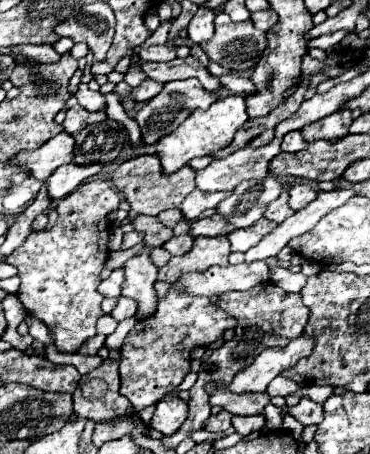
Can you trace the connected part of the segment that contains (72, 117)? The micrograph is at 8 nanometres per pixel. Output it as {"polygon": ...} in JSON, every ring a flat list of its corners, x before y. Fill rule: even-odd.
{"polygon":[[74,105,72,109,66,111,66,119,64,119,62,125,64,125,64,131,72,135,72,133,76,133,76,131,80,131,80,129,92,125,92,123,104,121,104,119,106,119,106,113,102,113,102,111,90,113,90,111,82,109,80,105]]}

